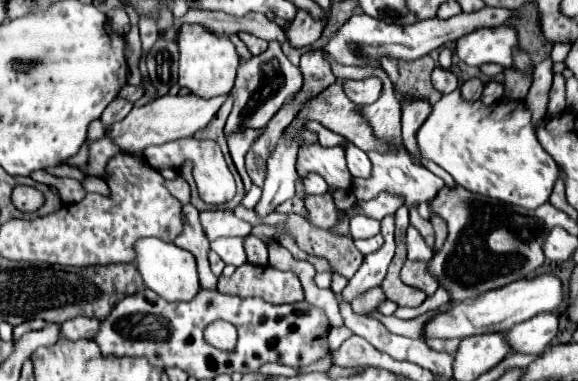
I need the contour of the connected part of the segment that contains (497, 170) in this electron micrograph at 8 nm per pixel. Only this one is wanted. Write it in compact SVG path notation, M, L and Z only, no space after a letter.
M452 91L444 95L434 107L430 117L420 127L420 139L418 147L422 155L436 165L440 165L444 171L448 171L454 181L462 187L466 187L472 193L480 193L492 199L500 199L504 203L520 205L524 209L536 209L544 205L552 193L552 187L558 179L558 167L550 159L550 155L542 149L534 135L532 117L530 111L524 111L522 103L510 103L510 101L496 101L492 105L482 105L480 101L468 103L460 97L460 91Z

